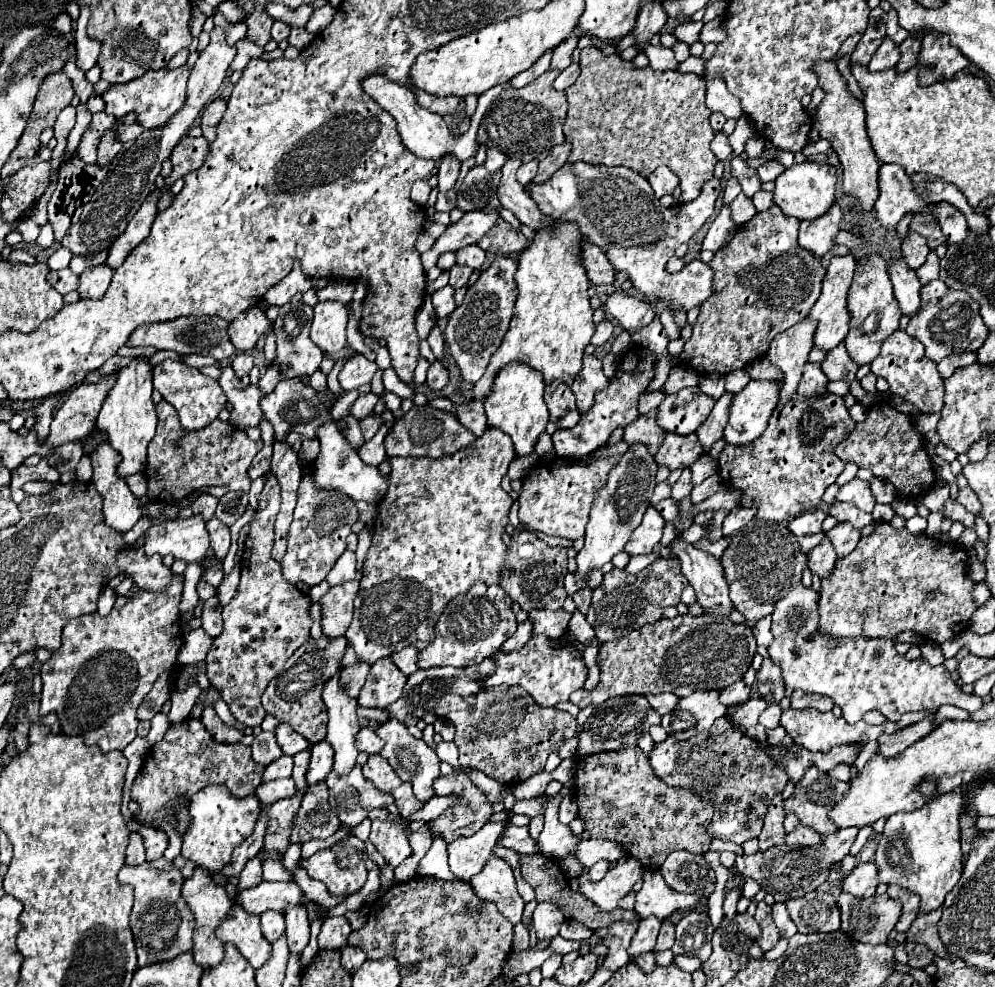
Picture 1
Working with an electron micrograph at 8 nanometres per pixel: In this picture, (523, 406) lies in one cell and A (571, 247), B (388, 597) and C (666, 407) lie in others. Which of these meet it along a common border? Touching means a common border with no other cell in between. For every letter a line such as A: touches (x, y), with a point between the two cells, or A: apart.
A: touches (518, 362)
B: touches (507, 435)
C: apart

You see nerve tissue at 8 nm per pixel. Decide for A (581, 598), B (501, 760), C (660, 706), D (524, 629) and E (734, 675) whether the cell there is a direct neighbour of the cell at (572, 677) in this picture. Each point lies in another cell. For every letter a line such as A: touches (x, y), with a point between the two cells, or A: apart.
A: apart
B: touches (524, 690)
C: apart
D: touches (516, 649)
E: touches (574, 691)

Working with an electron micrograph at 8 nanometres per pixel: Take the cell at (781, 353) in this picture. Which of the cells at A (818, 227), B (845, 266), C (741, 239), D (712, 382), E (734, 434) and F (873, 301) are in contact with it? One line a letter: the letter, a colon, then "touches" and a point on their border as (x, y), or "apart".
A: apart
B: touches (816, 328)
C: touches (782, 332)
D: apart
E: touches (779, 392)
F: apart

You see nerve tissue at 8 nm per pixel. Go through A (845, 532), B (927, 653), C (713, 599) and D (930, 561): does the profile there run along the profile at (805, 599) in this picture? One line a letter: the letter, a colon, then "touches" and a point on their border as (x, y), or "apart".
A: apart
B: touches (929, 662)
C: apart
D: touches (843, 636)

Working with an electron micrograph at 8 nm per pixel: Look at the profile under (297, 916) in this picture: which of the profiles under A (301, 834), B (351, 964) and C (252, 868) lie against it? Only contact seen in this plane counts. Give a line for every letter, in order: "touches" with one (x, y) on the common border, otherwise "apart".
A: apart
B: apart
C: apart

